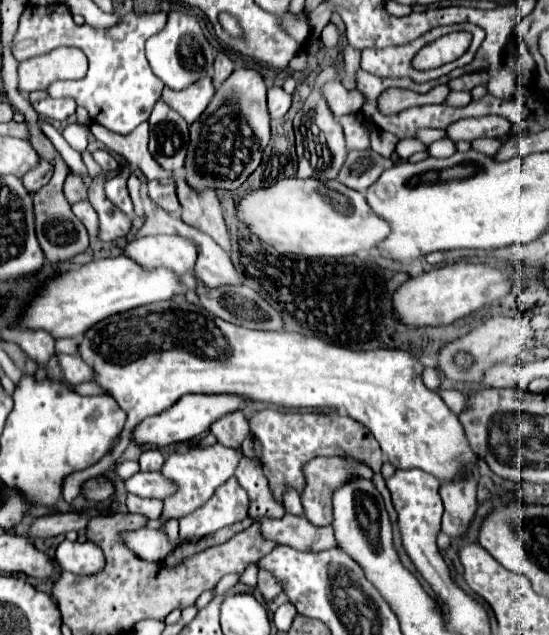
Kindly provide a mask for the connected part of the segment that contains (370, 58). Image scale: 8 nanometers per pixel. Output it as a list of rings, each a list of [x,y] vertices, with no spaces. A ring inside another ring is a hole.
[[[452,24],[452,26],[442,26],[442,28],[434,28],[432,32],[424,34],[422,38],[416,38],[416,40],[410,42],[408,46],[394,46],[394,48],[388,48],[388,50],[366,48],[366,50],[362,52],[362,70],[370,72],[370,74],[374,74],[374,76],[410,76],[412,80],[416,80],[418,84],[422,84],[422,82],[440,78],[440,76],[444,76],[444,74],[450,74],[454,68],[460,68],[460,66],[470,64],[472,58],[474,58],[474,54],[476,54],[476,50],[478,50],[480,44],[482,44],[482,40],[484,40],[484,30],[482,30],[480,26],[476,26],[476,24]],[[458,30],[466,30],[466,32],[470,32],[470,34],[474,36],[474,38],[472,38],[472,44],[470,44],[470,48],[468,48],[468,52],[466,52],[464,56],[460,56],[458,60],[454,60],[454,62],[450,62],[450,64],[444,64],[444,66],[440,66],[440,68],[426,70],[426,72],[418,72],[418,70],[412,68],[410,62],[412,62],[412,58],[416,56],[416,52],[418,52],[422,46],[426,46],[426,44],[430,44],[430,42],[434,42],[434,40],[438,40],[438,38],[442,38],[442,36],[446,36],[446,34],[450,34],[450,32],[458,32]]]

